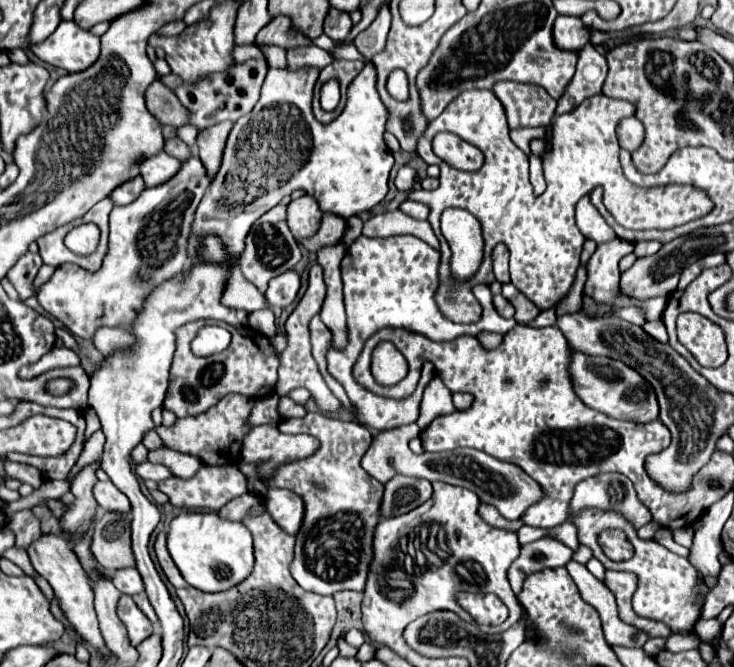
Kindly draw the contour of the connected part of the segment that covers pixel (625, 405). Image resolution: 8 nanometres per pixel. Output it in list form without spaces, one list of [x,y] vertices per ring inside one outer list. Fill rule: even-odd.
[[[572,351],[570,373],[578,397],[588,407],[594,407],[596,411],[602,411],[614,419],[628,419],[634,423],[648,423],[658,419],[658,401],[652,385],[622,361],[608,357],[588,357],[584,353]]]

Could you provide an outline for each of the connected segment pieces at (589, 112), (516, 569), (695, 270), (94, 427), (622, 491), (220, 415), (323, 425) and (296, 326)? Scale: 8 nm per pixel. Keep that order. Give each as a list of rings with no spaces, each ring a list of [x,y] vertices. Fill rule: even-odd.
[[[492,91],[460,93],[442,115],[428,123],[426,131],[418,139],[416,153],[426,163],[440,165],[440,187],[434,191],[414,189],[406,197],[410,201],[424,201],[430,207],[430,225],[440,239],[441,254],[438,271],[440,284],[435,300],[446,319],[454,323],[474,323],[480,319],[482,307],[474,297],[472,288],[495,281],[490,255],[496,243],[506,243],[510,249],[510,275],[518,291],[538,305],[538,309],[548,309],[558,303],[575,280],[584,245],[584,235],[574,223],[574,205],[578,199],[590,194],[596,185],[602,185],[606,209],[612,213],[616,223],[626,229],[674,229],[700,219],[714,209],[708,193],[704,189],[696,189],[694,185],[660,185],[646,189],[633,185],[625,178],[618,161],[620,147],[614,129],[622,117],[630,115],[634,115],[634,105],[598,93],[584,99],[578,109],[556,117],[548,131],[550,139],[546,139],[546,149],[540,155],[548,187],[546,193],[536,199],[526,173],[526,157],[508,137],[504,107]],[[440,131],[454,133],[478,147],[484,153],[484,165],[478,171],[460,171],[436,157],[432,151],[432,137]],[[448,207],[470,211],[482,225],[482,236],[486,241],[484,261],[476,277],[472,277],[468,283],[454,285],[450,277],[452,253],[440,233],[440,215]],[[546,281],[550,283],[546,285]]]
[[[549,537],[521,546],[518,559],[508,571],[512,591],[518,593],[530,573],[550,567],[564,567],[571,560],[573,553],[570,548]]]
[[[694,263],[694,265],[690,265],[690,267],[686,267],[684,271],[682,271],[682,277],[680,277],[680,283],[678,283],[678,289],[684,289],[692,279],[696,279],[698,275],[700,275],[700,271],[702,271],[702,265],[700,263]]]
[[[88,409],[86,413],[84,413],[84,417],[86,417],[86,423],[88,423],[88,427],[86,427],[86,433],[84,433],[84,443],[92,437],[92,433],[96,433],[98,429],[100,429],[100,421],[98,421],[98,415],[94,413],[94,409]]]
[[[600,473],[580,481],[570,499],[570,511],[576,513],[582,507],[620,511],[636,525],[636,529],[652,519],[646,505],[638,501],[632,483],[620,473]]]
[[[226,395],[222,397],[214,407],[210,407],[206,413],[190,415],[176,419],[172,427],[158,427],[156,433],[162,437],[164,445],[202,459],[206,465],[228,465],[238,461],[238,453],[242,449],[242,439],[248,433],[246,417],[250,415],[250,409],[254,407],[254,399],[242,397],[242,395]]]
[[[308,412],[302,418],[282,419],[278,427],[282,427],[282,433],[310,433],[318,437],[322,443],[316,455],[289,462],[284,467],[280,466],[275,471],[274,477],[268,483],[264,483],[266,487],[284,487],[298,493],[306,505],[304,523],[296,535],[294,561],[290,565],[292,577],[298,581],[300,587],[318,595],[334,595],[344,589],[362,591],[366,583],[368,565],[372,561],[372,535],[374,535],[374,525],[378,523],[378,517],[380,517],[378,509],[380,509],[380,499],[384,493],[384,487],[378,481],[370,479],[370,475],[360,467],[360,459],[370,447],[370,439],[372,439],[368,429],[358,423],[338,421],[334,417],[322,415],[321,412]]]
[[[316,263],[312,269],[310,269],[310,277],[308,277],[308,289],[306,293],[302,295],[302,299],[298,301],[296,309],[292,311],[292,315],[288,317],[286,321],[286,337],[288,337],[288,345],[284,351],[278,353],[278,359],[280,359],[280,367],[278,367],[278,383],[276,383],[276,391],[280,395],[286,395],[290,389],[296,389],[296,387],[306,387],[312,395],[312,399],[316,401],[316,405],[320,407],[320,411],[326,411],[326,413],[338,413],[342,409],[340,401],[336,397],[328,399],[328,391],[326,391],[326,383],[316,367],[316,361],[312,359],[312,353],[310,353],[310,333],[308,333],[308,323],[310,319],[320,311],[322,307],[322,301],[324,301],[324,295],[326,295],[326,285],[322,281],[322,267]]]

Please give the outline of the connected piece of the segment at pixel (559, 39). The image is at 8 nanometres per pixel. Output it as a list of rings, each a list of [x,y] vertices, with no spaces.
[[[558,15],[552,27],[554,45],[562,51],[578,51],[588,45],[588,29],[580,17]]]

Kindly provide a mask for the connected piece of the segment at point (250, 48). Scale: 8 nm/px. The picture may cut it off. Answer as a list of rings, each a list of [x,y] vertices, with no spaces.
[[[234,45],[234,59],[238,61],[238,63],[244,63],[244,61],[248,61],[248,59],[254,59],[254,57],[262,57],[262,53],[260,53],[260,49],[256,47],[256,45]]]

